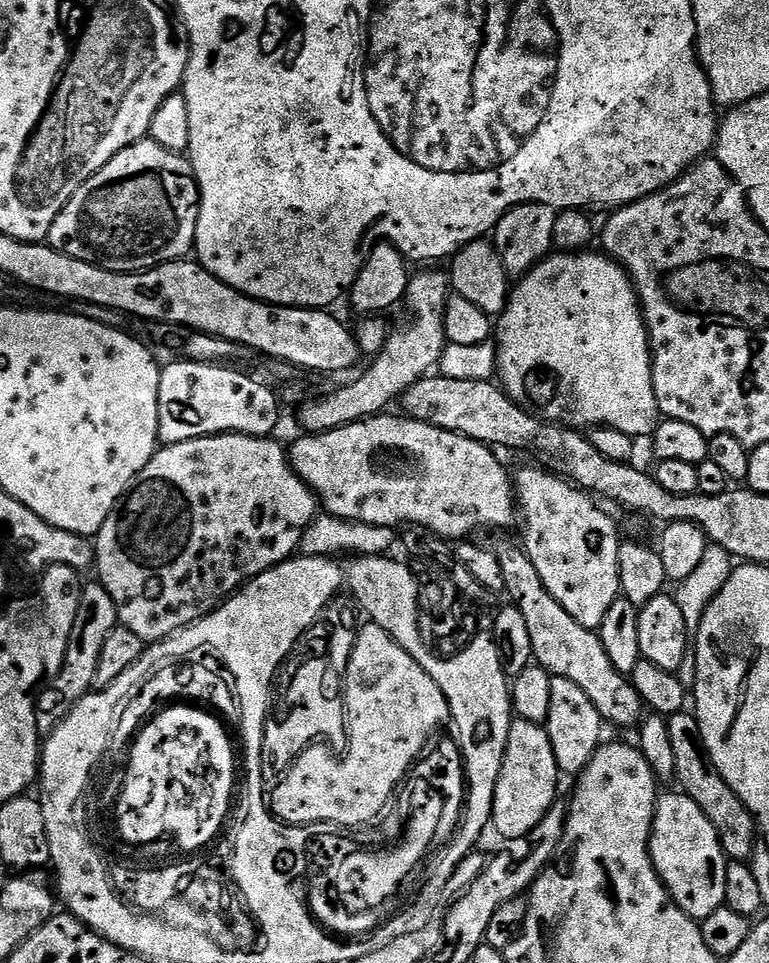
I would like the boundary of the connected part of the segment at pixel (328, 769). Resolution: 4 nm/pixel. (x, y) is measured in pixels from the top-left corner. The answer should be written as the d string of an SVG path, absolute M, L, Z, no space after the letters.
M368 620L358 628L350 653L352 659L349 677L345 681L347 696L344 706L348 711L348 725L352 728L352 754L342 766L335 763L321 766L319 755L303 758L299 763L295 763L292 778L275 793L276 812L288 819L321 819L323 822L335 820L362 827L363 822L373 817L376 809L385 804L385 799L393 789L393 783L404 767L407 767L412 756L415 756L416 750L426 744L428 734L441 731L447 722L448 707L444 705L441 690L432 687L433 683L425 676L422 666L377 623Z

